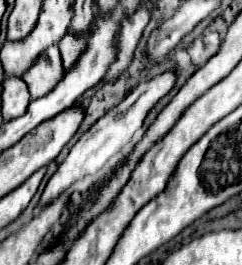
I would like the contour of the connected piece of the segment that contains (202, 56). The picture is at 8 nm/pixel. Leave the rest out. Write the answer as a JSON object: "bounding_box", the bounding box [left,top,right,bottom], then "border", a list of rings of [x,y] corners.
{"bounding_box":[187,31,221,67],"border":[[[207,31],[203,35],[199,35],[193,45],[187,49],[187,53],[191,55],[191,61],[201,67],[205,65],[217,51],[219,51],[219,45],[221,45],[221,37],[217,31]]]}

